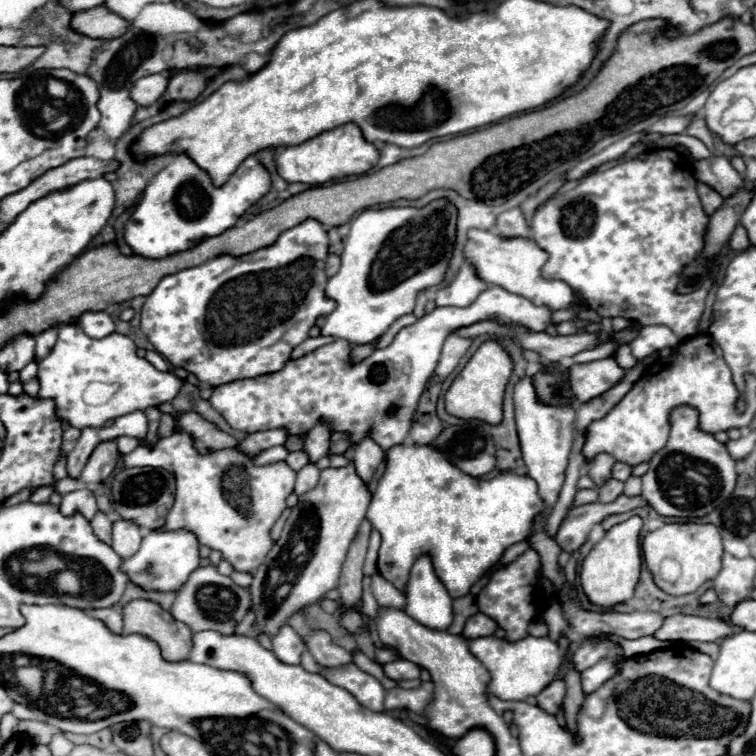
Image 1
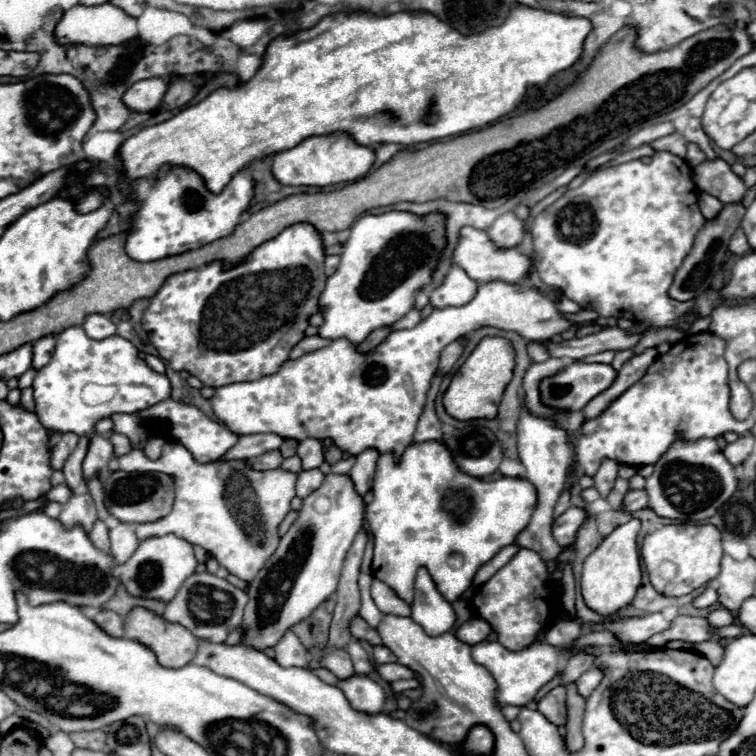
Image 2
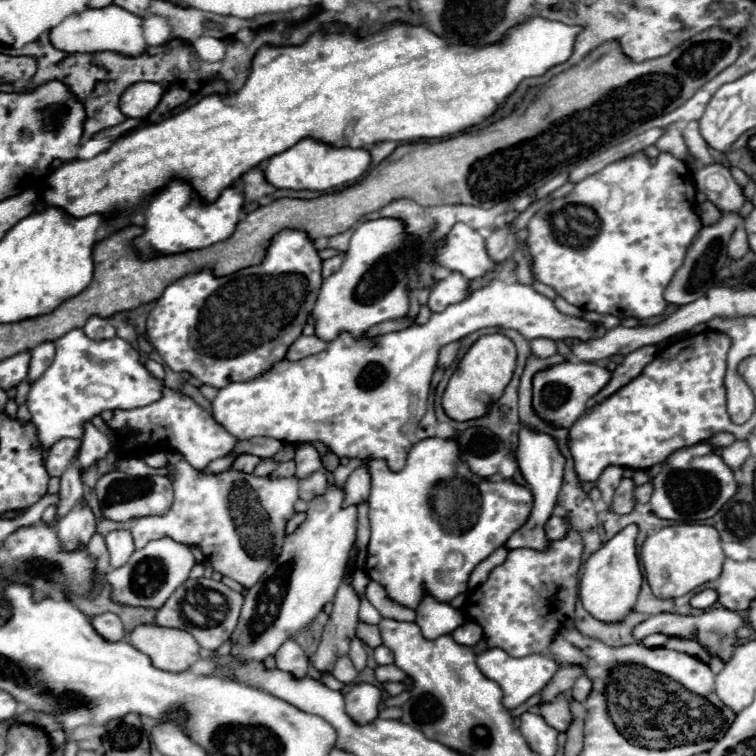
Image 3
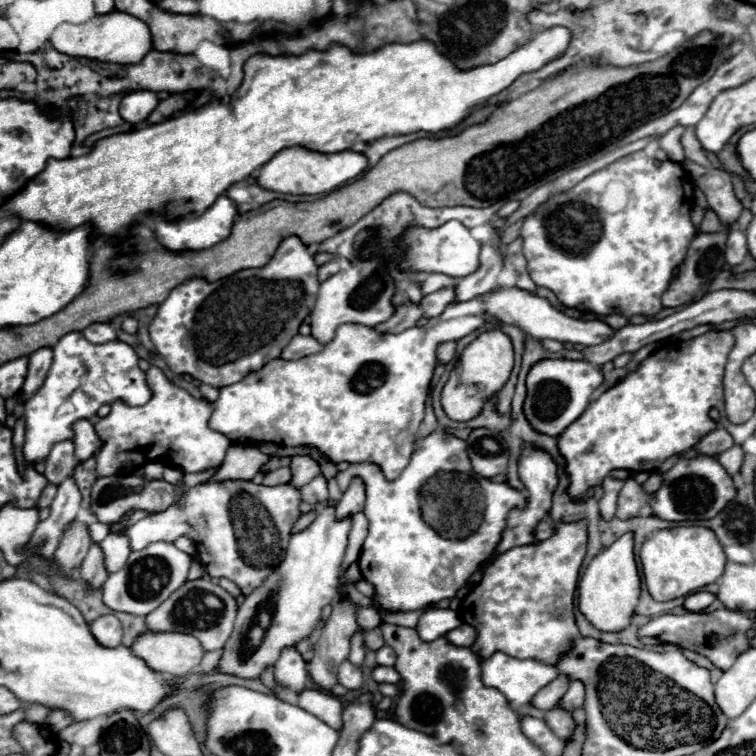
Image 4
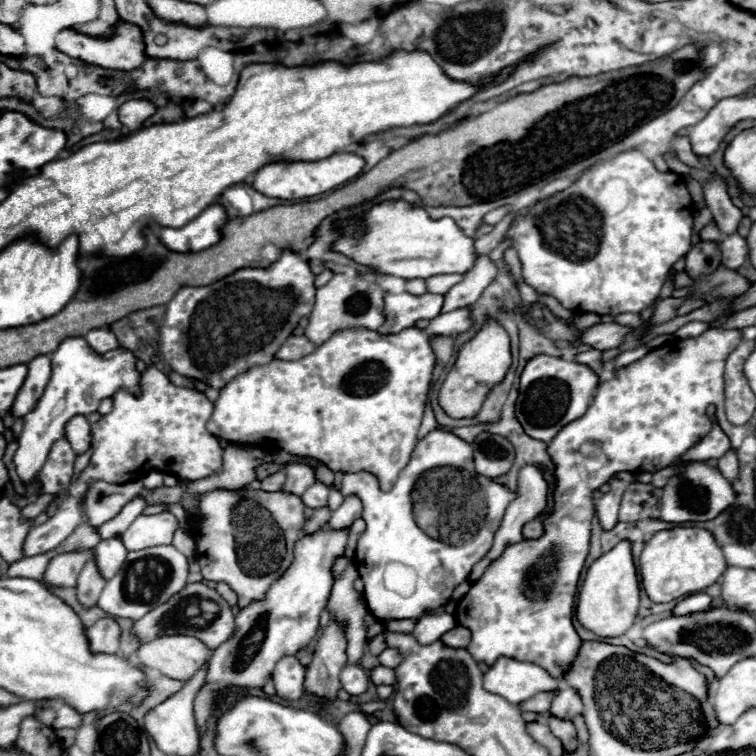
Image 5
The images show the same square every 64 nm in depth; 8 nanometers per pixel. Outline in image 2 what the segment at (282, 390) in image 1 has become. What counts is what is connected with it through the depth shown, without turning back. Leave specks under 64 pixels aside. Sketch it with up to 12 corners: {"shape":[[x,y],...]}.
{"shape":[[530,284],[348,338],[218,388],[236,436],[374,448],[400,462],[444,346],[482,326],[550,340],[570,322]]}

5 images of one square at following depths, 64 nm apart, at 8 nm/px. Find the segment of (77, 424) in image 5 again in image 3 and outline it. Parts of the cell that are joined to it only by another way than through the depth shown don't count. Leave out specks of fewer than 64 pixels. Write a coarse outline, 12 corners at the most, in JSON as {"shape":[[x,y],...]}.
{"shape":[[86,422],[80,448],[80,468],[112,450],[110,438]]}

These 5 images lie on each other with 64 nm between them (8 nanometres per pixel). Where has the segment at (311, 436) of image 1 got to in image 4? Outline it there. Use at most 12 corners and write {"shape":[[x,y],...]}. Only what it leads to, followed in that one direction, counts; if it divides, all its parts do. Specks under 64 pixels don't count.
{"shape":[[294,456],[290,484],[298,490],[320,474],[310,456]]}

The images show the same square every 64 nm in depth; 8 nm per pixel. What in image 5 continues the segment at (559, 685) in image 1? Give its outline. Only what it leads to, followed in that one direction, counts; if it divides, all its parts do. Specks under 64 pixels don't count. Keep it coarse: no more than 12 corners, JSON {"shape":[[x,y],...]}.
{"shape":[[548,718],[552,734],[564,752],[574,752],[576,730],[572,722]]}

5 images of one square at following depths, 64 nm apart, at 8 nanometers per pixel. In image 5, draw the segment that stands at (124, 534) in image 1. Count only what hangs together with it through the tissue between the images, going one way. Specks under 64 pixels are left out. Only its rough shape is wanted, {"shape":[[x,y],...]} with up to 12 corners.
{"shape":[[120,538],[102,540],[94,550],[102,578],[110,580],[128,550]]}

